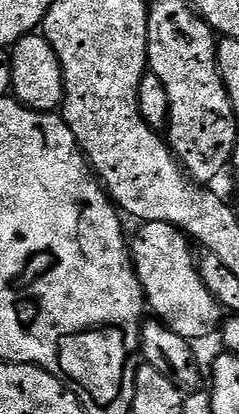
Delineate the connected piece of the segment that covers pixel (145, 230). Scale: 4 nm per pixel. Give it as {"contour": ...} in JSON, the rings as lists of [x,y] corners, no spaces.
{"contour":[[[145,221],[130,241],[132,266],[144,288],[144,299],[164,325],[188,341],[199,343],[203,337],[219,330],[222,325],[220,304],[206,291],[202,275],[196,266],[193,246],[189,238],[170,223]]]}

